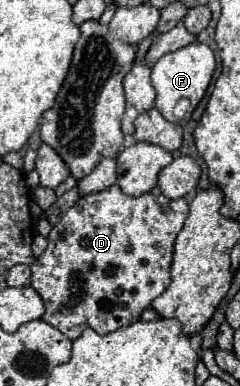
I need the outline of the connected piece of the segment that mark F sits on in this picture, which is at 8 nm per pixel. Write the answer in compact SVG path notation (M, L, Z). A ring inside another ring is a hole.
M191 43L179 51L171 51L163 55L153 65L153 71L151 71L151 83L157 91L155 107L159 109L159 113L172 123L182 124L187 121L199 101L203 99L211 83L213 71L215 71L215 53L203 43Z

